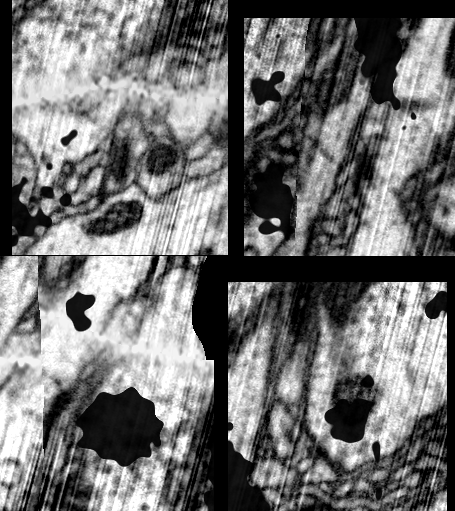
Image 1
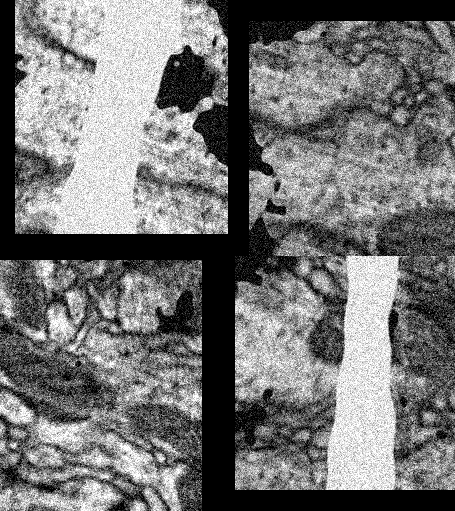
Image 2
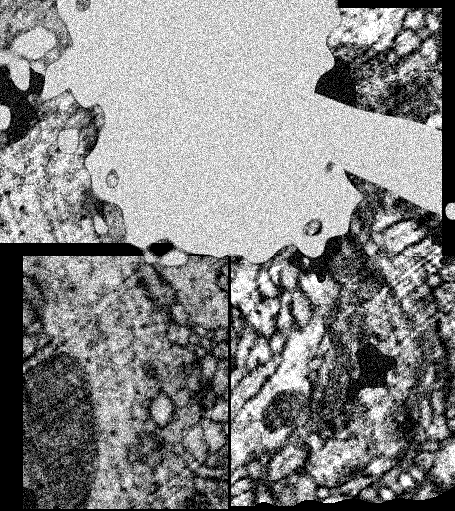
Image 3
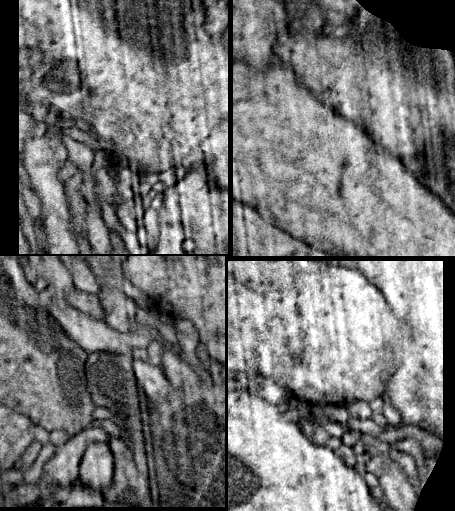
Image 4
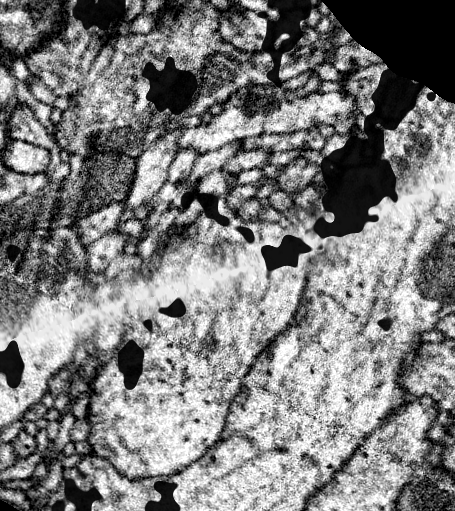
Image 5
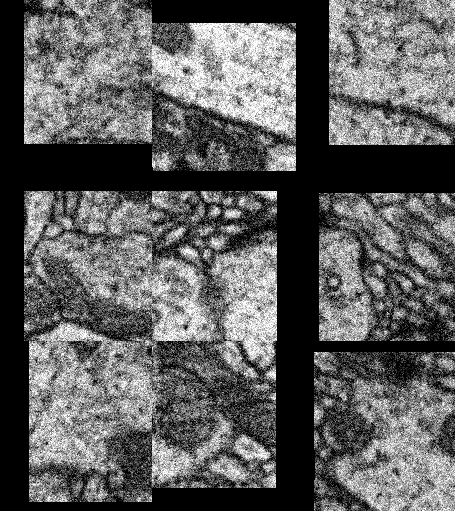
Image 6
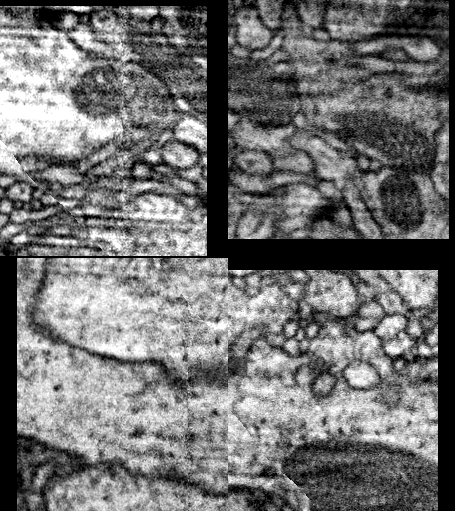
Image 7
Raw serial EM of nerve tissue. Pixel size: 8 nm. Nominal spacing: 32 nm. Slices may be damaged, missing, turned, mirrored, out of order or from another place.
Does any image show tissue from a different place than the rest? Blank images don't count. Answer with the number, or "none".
1

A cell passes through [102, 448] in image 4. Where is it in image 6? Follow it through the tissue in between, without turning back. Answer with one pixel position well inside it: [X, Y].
[258, 341]

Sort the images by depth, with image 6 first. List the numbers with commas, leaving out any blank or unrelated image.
6, 4, 5, 3, 2, 7

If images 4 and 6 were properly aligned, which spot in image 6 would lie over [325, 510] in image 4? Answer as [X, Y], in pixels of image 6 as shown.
[394, 467]

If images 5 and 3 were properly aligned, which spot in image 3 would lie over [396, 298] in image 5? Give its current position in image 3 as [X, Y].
[83, 334]

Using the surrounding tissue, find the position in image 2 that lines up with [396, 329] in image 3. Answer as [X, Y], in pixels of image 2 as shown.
[148, 376]

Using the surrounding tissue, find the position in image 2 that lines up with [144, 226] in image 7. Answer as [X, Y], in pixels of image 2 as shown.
[435, 473]

